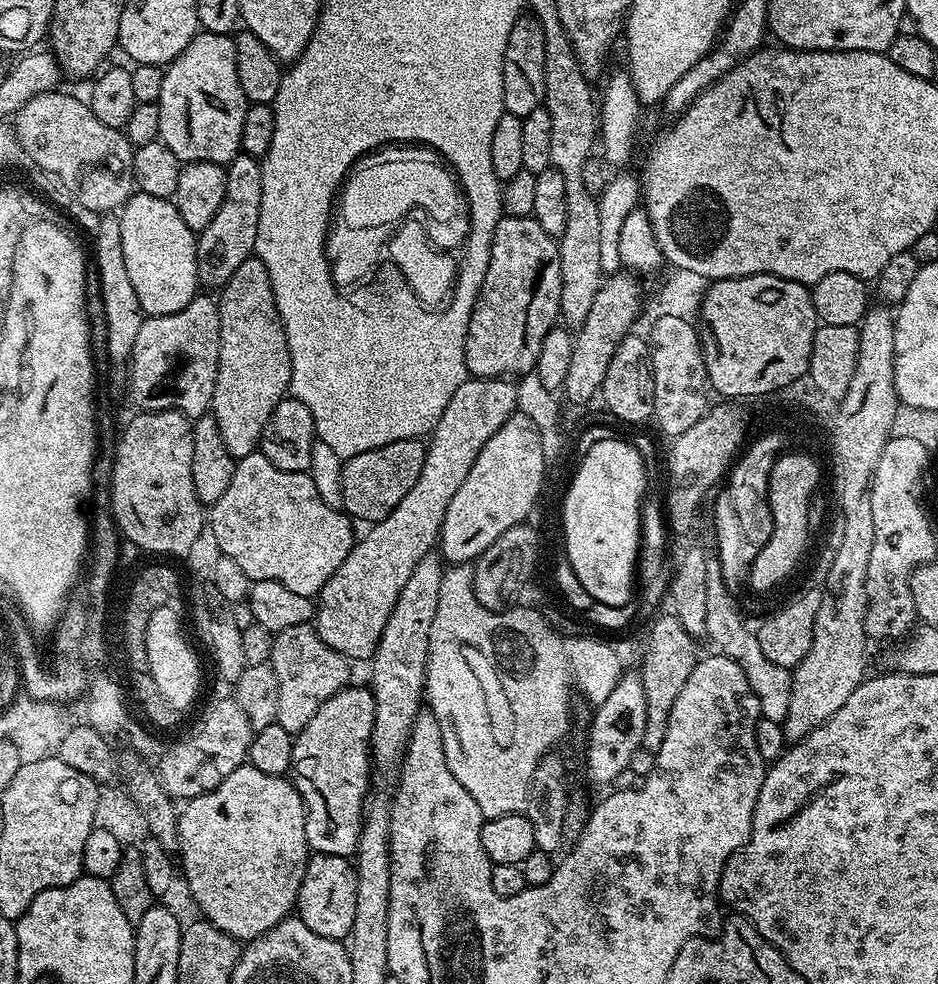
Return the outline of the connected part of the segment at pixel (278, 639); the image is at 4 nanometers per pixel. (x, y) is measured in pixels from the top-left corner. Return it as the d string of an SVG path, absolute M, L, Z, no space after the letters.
M311 623L290 626L290 630L275 633L272 641L270 667L274 670L280 683L278 723L287 732L293 734L301 732L306 722L310 722L310 718L318 714L318 706L322 706L326 698L338 694L350 684L348 657L326 646L326 642L322 642L322 638L316 633Z

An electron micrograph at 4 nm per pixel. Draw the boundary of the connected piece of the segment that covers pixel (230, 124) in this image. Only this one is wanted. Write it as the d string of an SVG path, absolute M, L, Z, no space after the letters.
M199 31L190 42L190 46L186 46L186 50L182 50L182 54L178 54L178 58L174 58L172 63L164 68L164 77L162 78L162 94L158 101L158 126L160 127L160 139L164 141L166 146L170 146L170 150L174 150L174 154L181 162L214 162L215 164L228 165L235 156L241 155L242 142L242 124L245 121L246 112L249 107L248 99L242 94L242 86L238 82L238 66L236 65L236 41L227 32L206 32Z

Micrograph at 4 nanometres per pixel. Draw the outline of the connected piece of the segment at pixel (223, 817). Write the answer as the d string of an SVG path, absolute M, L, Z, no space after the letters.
M250 763L237 766L217 788L202 793L198 797L189 799L178 812L178 842L180 851L178 853L178 868L182 873L182 880L188 883L188 892L192 900L201 908L203 919L208 920L218 930L226 930L234 939L241 942L256 940L262 934L266 934L278 922L282 922L295 909L298 890L302 886L302 878L306 874L310 849L306 838L306 818L304 817L304 803L298 794L295 784L291 779L275 776L274 774L262 774L262 770L254 770Z

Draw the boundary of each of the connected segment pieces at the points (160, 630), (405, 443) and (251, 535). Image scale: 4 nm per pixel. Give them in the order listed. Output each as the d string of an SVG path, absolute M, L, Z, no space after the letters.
M171 603L158 606L154 614L150 614L150 622L146 622L146 658L148 659L147 675L151 676L154 686L171 708L183 710L196 700L200 692L200 660L184 633L186 620Z
M417 438L390 442L381 448L347 457L342 463L343 511L353 521L368 520L369 525L387 518L394 506L398 506L398 502L406 498L406 493L414 487L414 482L418 482L425 451L425 441Z
M255 451L236 460L234 478L226 494L210 508L210 536L216 539L219 555L234 558L248 576L249 581L273 580L282 582L289 590L303 596L315 597L320 587L342 566L354 543L353 521L340 508L331 508L318 494L312 477L307 472L278 470Z

